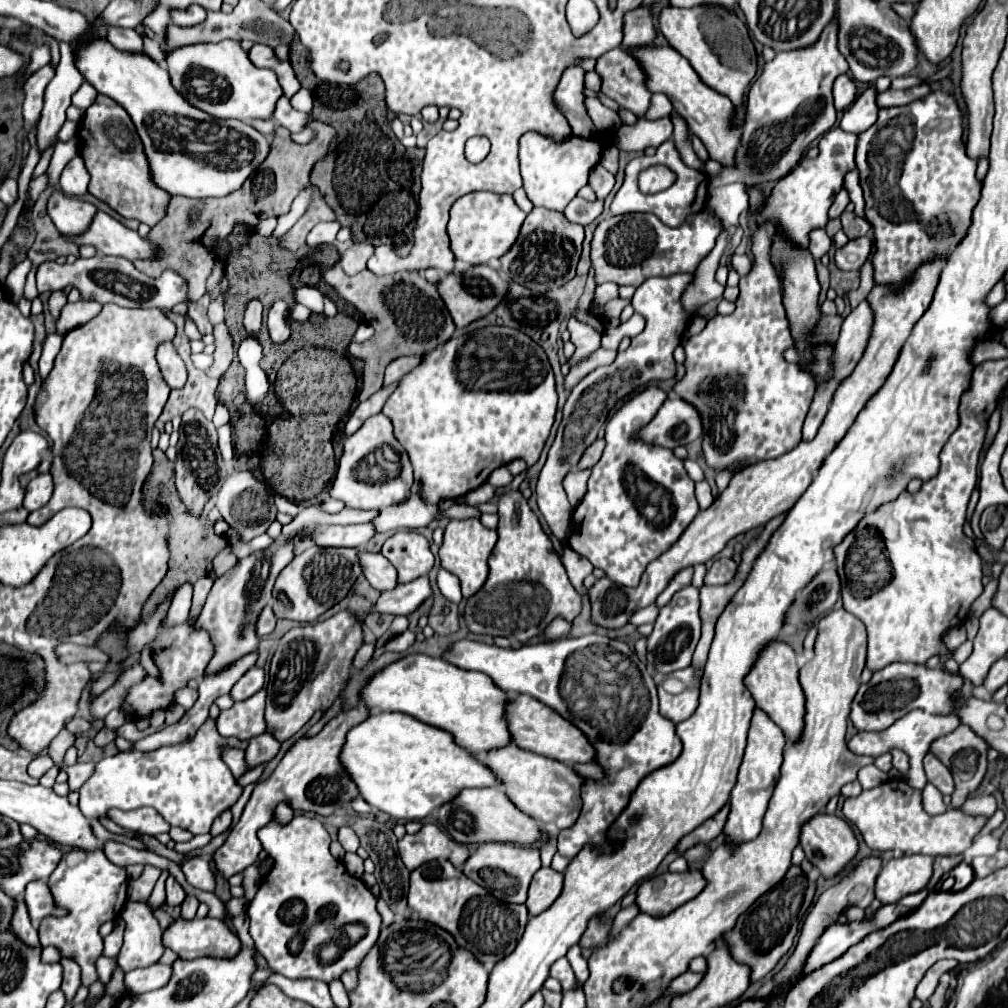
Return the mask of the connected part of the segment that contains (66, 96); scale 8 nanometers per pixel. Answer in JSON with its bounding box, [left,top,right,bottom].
[38,41,84,151]

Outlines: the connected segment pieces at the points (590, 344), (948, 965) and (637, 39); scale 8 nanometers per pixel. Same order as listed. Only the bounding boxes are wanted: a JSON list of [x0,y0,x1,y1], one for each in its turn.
[[561,317,600,376],[916,959,958,1001],[622,5,656,49]]

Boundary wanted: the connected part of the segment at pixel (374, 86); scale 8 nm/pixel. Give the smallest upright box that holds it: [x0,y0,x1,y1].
[289,36,424,257]

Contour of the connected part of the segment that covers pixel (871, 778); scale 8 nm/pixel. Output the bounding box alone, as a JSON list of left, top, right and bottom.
[858,765,888,789]

